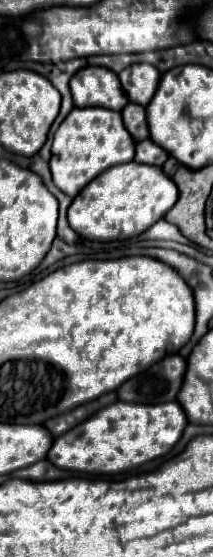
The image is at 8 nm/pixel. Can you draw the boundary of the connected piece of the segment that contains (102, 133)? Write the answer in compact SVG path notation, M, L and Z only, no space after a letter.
M73 108L55 132L51 148L51 174L53 184L67 196L79 194L79 190L91 182L103 170L125 164L135 156L135 142L127 134L121 114L107 108Z

